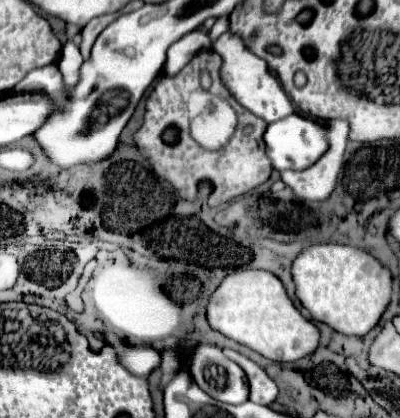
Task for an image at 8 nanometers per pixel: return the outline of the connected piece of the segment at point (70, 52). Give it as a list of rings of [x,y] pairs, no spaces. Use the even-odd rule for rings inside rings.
[[[67,24],[67,42],[63,46],[61,52],[61,74],[63,74],[63,94],[69,94],[75,84],[79,82],[79,68],[83,64],[83,56],[77,48],[77,44],[73,42],[73,36],[81,32],[83,26],[77,24]]]

